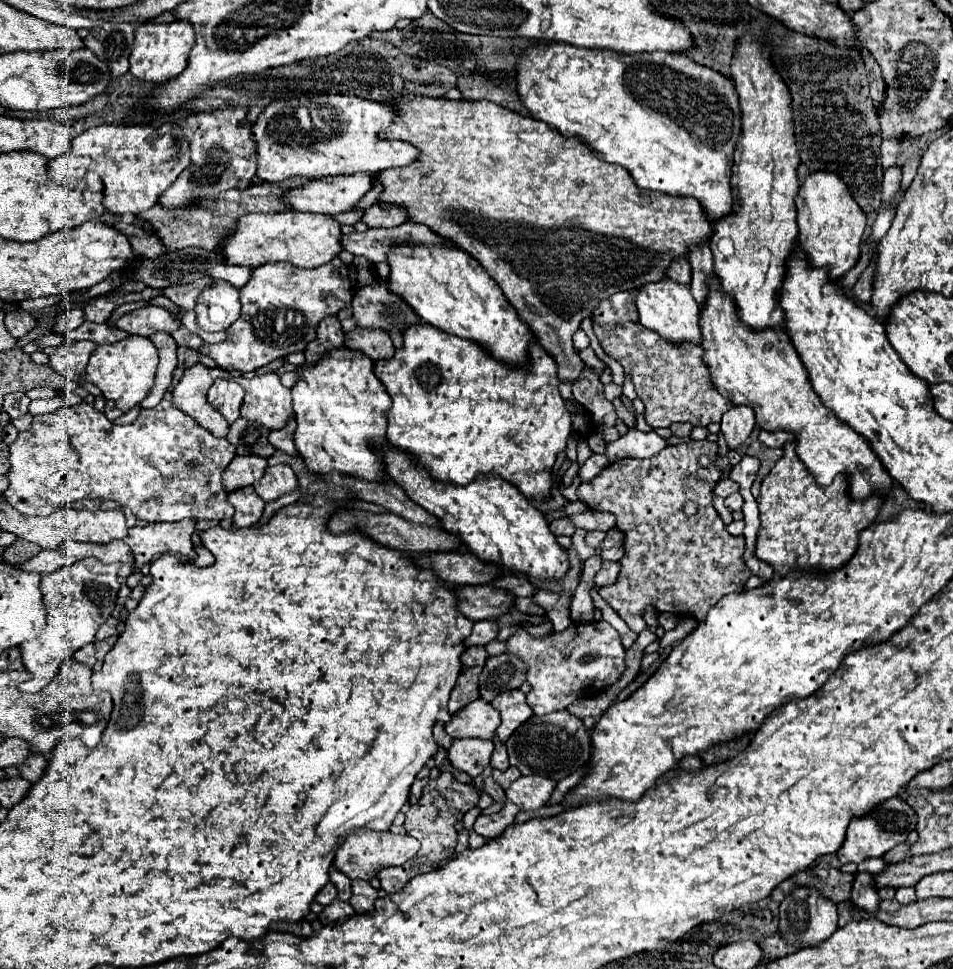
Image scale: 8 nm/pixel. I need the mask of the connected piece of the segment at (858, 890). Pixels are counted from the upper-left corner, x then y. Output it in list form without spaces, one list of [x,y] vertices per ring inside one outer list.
[[[864,871],[864,873],[856,873],[856,881],[854,881],[854,887],[852,887],[852,903],[858,907],[858,909],[864,909],[864,911],[872,911],[878,909],[878,891],[876,891],[876,885],[874,885],[874,875]]]

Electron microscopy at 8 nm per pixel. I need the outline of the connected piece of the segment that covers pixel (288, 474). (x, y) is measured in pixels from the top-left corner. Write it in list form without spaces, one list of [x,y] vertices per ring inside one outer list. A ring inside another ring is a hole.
[[[274,465],[274,467],[268,467],[264,477],[260,481],[256,481],[252,487],[264,501],[272,501],[272,499],[278,499],[284,493],[292,491],[296,487],[296,483],[298,481],[296,481],[296,475],[290,465]]]

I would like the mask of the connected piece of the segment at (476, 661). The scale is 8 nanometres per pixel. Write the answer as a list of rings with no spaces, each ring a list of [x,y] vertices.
[[[470,647],[464,655],[462,655],[462,663],[466,667],[474,667],[474,665],[484,665],[488,659],[488,653],[484,647]]]

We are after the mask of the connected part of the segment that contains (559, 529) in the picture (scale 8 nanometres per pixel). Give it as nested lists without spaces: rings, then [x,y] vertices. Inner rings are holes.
[[[562,517],[562,519],[556,519],[556,521],[550,523],[550,531],[554,535],[568,535],[568,537],[572,537],[574,531],[576,531],[576,527],[574,527],[574,523],[572,523],[570,517]]]

